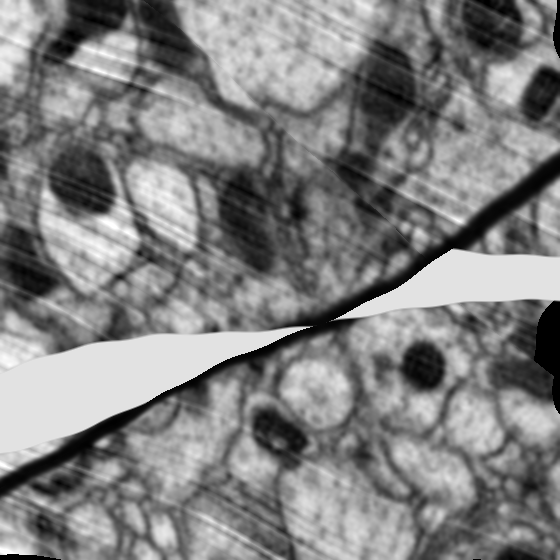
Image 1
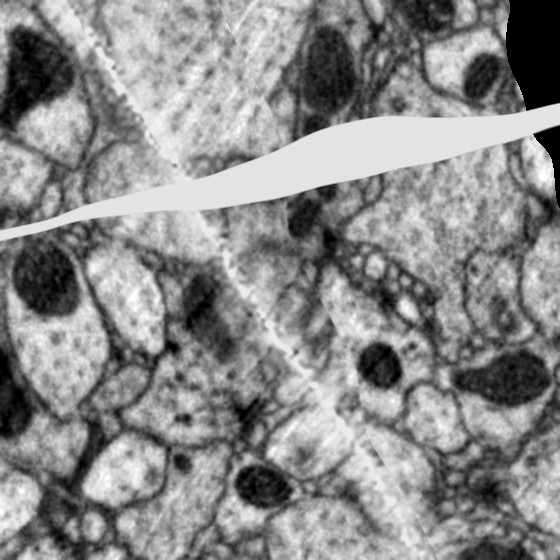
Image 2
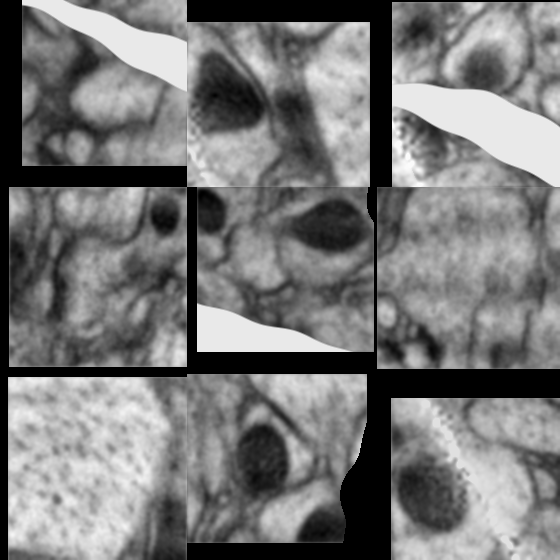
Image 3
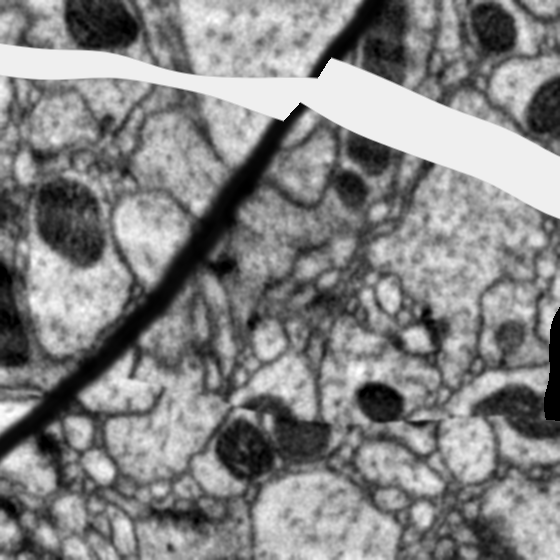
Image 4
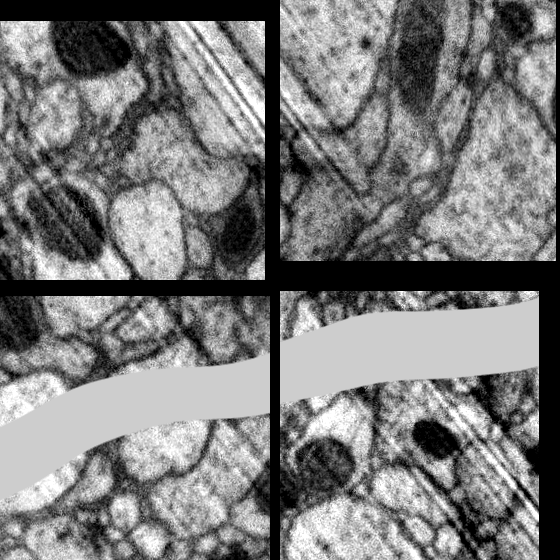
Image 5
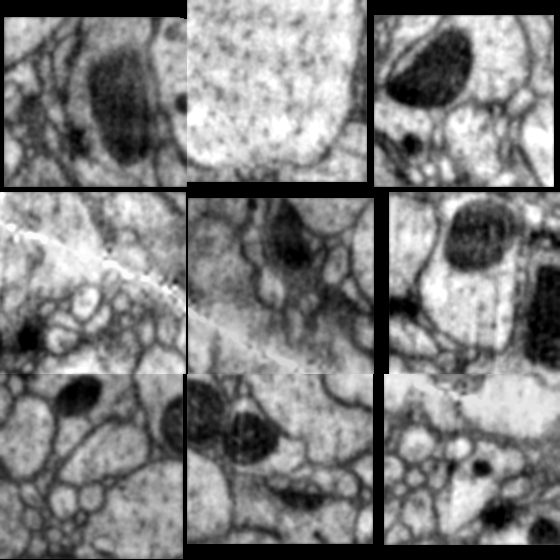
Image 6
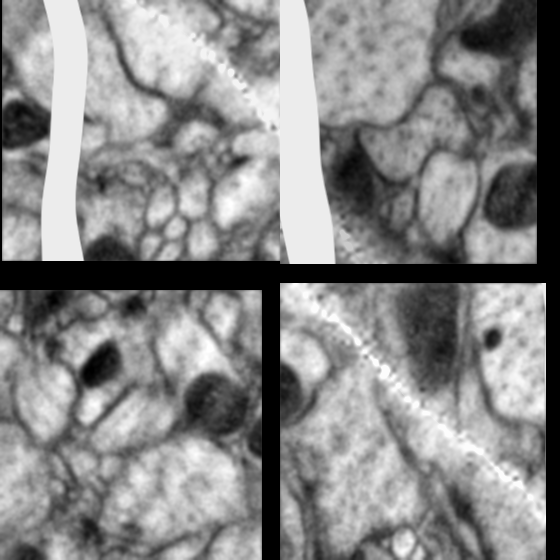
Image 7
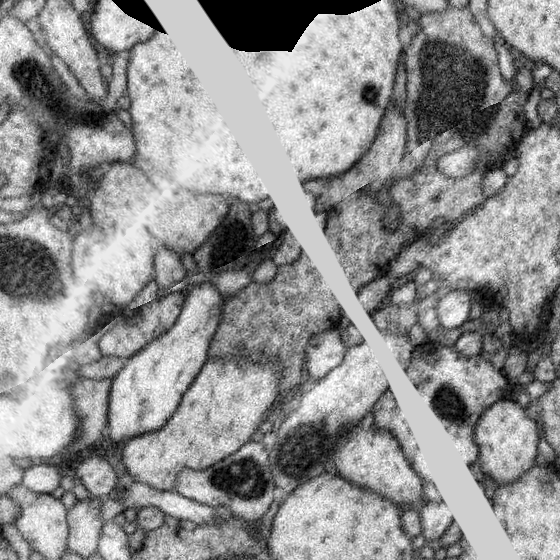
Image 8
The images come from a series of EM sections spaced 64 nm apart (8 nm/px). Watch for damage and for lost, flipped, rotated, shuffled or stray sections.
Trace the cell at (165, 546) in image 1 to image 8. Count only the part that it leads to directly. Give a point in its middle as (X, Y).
(114, 547)

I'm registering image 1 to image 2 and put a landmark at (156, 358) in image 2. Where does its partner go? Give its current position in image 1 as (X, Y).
(186, 254)

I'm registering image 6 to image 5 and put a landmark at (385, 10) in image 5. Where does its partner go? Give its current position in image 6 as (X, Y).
(161, 72)

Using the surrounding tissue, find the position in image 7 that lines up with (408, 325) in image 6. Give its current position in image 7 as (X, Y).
(190, 0)

